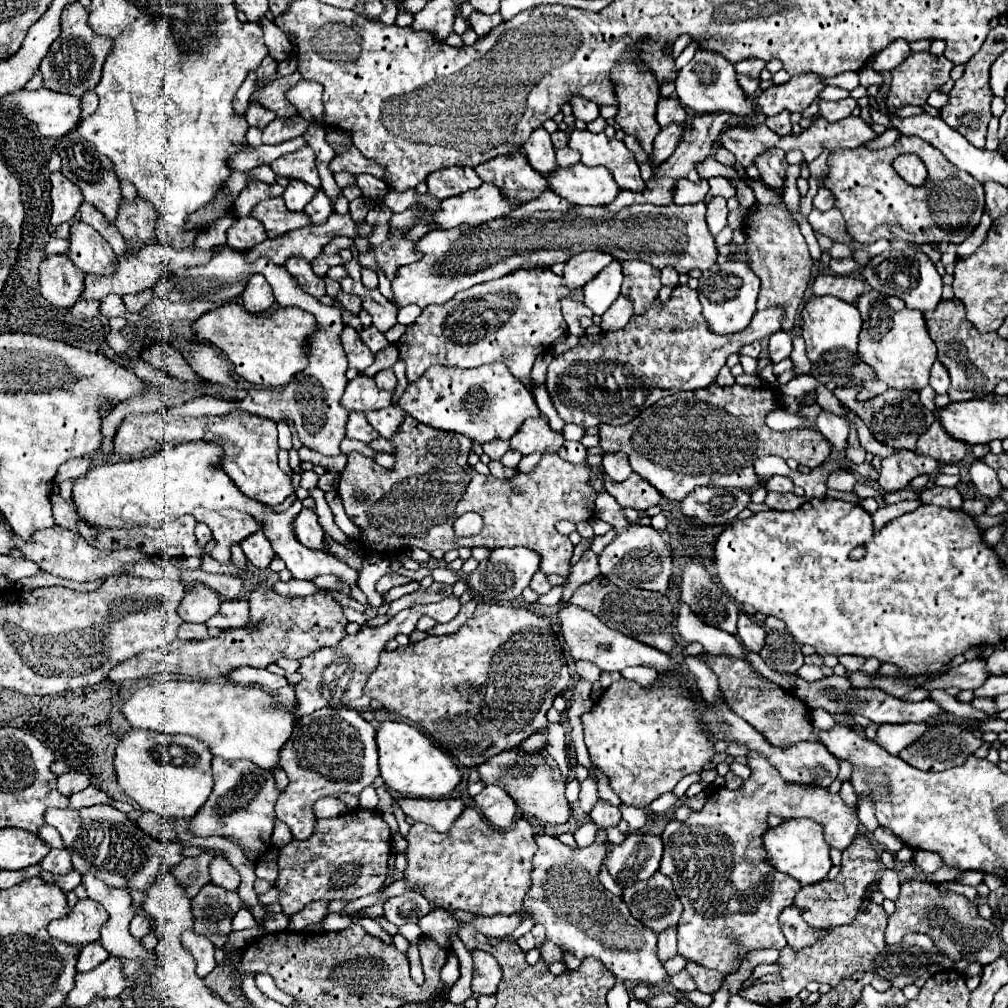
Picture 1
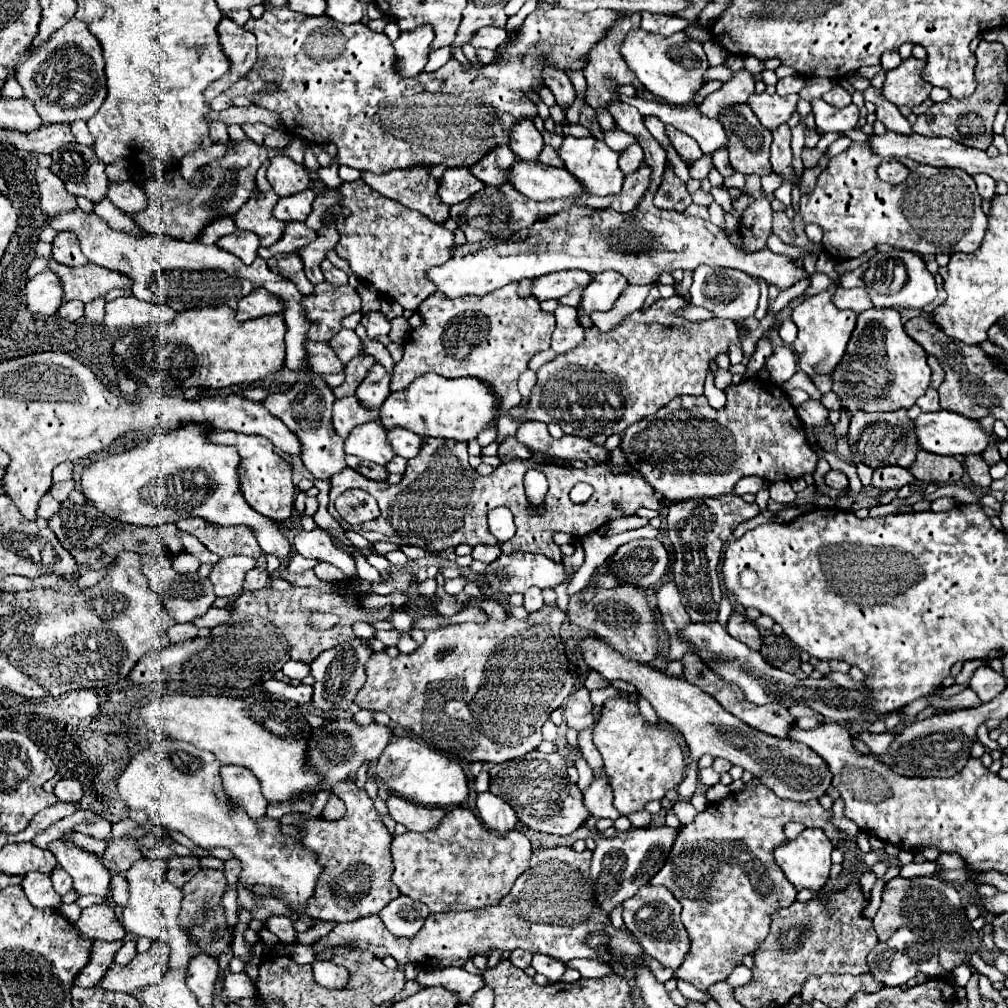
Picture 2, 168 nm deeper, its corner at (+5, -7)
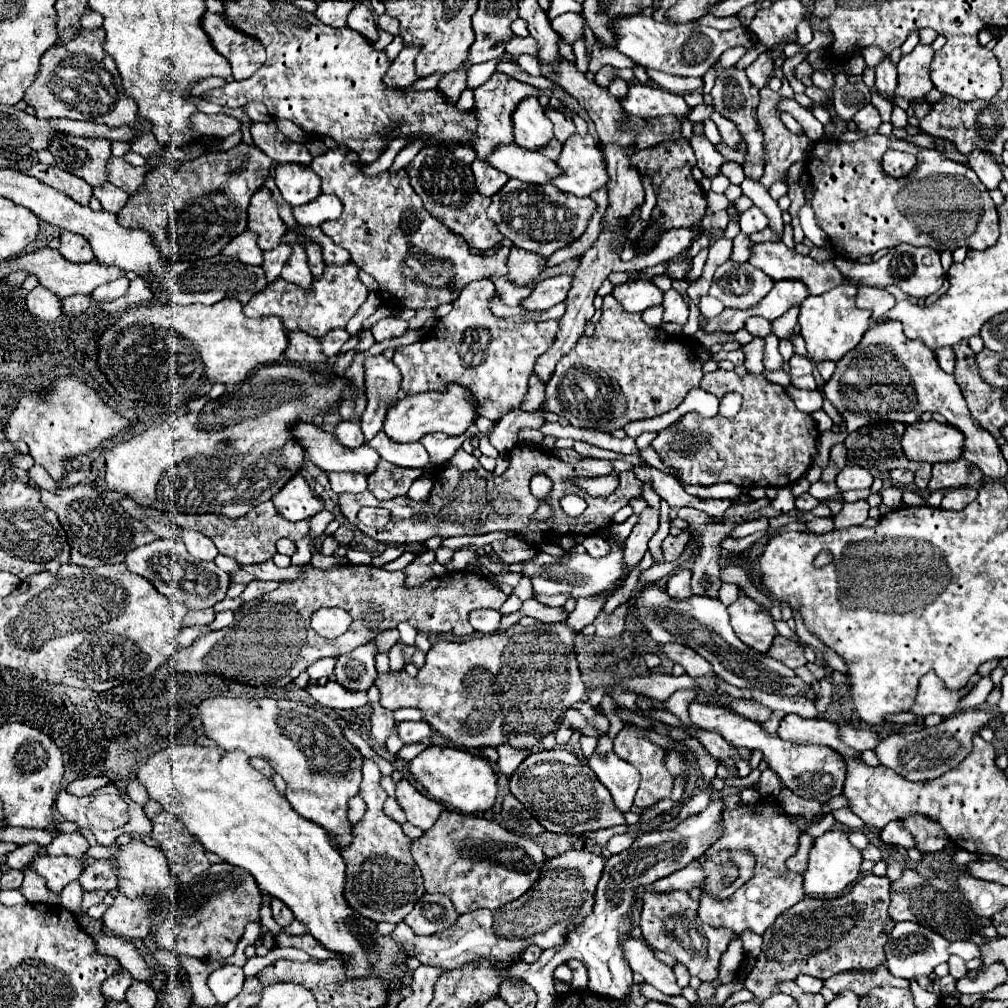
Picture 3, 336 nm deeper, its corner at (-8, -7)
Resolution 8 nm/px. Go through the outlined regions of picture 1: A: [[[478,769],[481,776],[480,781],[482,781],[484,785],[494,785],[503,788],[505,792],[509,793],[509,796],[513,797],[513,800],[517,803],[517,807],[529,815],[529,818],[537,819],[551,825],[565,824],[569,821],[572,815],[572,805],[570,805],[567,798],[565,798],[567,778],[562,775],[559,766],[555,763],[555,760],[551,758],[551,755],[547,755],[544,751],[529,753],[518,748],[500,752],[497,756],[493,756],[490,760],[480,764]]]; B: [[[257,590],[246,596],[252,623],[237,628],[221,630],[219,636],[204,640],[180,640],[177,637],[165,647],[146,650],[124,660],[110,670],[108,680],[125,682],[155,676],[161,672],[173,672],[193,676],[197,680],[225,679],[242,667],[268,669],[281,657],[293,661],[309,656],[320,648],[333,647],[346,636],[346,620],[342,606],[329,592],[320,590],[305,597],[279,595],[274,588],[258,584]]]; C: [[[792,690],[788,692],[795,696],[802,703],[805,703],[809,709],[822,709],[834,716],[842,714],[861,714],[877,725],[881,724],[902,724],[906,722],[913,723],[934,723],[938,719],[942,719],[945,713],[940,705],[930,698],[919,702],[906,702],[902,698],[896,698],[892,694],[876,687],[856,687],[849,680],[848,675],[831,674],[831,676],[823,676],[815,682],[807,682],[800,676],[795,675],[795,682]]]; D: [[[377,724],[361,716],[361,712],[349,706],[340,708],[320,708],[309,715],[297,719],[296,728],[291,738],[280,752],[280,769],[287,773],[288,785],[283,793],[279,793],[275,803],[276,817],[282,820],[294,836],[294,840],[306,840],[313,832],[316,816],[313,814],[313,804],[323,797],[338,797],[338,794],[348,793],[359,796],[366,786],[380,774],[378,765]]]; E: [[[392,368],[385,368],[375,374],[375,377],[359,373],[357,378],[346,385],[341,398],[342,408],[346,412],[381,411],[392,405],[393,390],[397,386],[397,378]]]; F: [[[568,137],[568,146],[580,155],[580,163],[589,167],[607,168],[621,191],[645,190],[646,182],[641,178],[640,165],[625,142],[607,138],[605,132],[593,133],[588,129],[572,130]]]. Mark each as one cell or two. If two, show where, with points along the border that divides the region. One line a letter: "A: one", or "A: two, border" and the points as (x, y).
A: one
B: one
C: one
D: one
E: two, border (374, 377), (373, 381), (378, 387), (392, 391)
F: one

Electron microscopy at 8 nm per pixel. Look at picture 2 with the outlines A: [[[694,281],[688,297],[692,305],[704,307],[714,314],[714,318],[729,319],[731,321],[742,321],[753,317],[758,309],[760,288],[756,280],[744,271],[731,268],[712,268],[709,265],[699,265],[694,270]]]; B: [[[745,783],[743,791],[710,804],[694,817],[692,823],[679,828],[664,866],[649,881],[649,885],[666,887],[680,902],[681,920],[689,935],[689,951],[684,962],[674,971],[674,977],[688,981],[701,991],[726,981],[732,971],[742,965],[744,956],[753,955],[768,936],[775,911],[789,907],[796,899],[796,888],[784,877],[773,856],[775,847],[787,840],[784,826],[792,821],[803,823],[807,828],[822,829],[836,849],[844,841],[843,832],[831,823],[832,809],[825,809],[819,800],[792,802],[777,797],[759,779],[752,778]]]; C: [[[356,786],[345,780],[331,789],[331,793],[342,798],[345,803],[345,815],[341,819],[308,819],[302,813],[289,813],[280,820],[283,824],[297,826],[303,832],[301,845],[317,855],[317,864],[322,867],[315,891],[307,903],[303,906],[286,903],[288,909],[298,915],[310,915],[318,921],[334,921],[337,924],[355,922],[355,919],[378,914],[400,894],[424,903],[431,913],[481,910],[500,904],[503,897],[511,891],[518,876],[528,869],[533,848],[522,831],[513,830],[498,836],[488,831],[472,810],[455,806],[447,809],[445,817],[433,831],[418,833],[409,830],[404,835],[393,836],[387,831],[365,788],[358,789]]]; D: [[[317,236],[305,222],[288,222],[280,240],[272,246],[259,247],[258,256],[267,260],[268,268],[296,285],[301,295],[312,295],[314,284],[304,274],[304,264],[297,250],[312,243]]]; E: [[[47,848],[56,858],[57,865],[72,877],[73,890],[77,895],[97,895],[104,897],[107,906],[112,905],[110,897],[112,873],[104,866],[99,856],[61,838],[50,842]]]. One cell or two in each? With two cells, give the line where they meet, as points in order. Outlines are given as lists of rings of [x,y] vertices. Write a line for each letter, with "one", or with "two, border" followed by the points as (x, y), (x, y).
A: one
B: one
C: two, border (393, 836), (390, 843), (390, 855), (393, 866), (390, 878), (401, 893)
D: two, border (296, 252), (278, 253), (266, 259)
E: one

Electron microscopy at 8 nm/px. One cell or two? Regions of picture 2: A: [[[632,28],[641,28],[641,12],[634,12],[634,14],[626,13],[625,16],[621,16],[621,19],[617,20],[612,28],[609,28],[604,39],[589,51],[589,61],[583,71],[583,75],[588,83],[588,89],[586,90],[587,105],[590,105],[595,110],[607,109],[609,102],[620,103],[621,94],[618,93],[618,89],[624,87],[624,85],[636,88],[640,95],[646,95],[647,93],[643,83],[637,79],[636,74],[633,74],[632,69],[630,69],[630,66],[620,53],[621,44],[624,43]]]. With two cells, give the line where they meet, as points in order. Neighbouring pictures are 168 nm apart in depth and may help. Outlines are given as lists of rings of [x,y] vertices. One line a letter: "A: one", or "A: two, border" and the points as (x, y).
A: one

